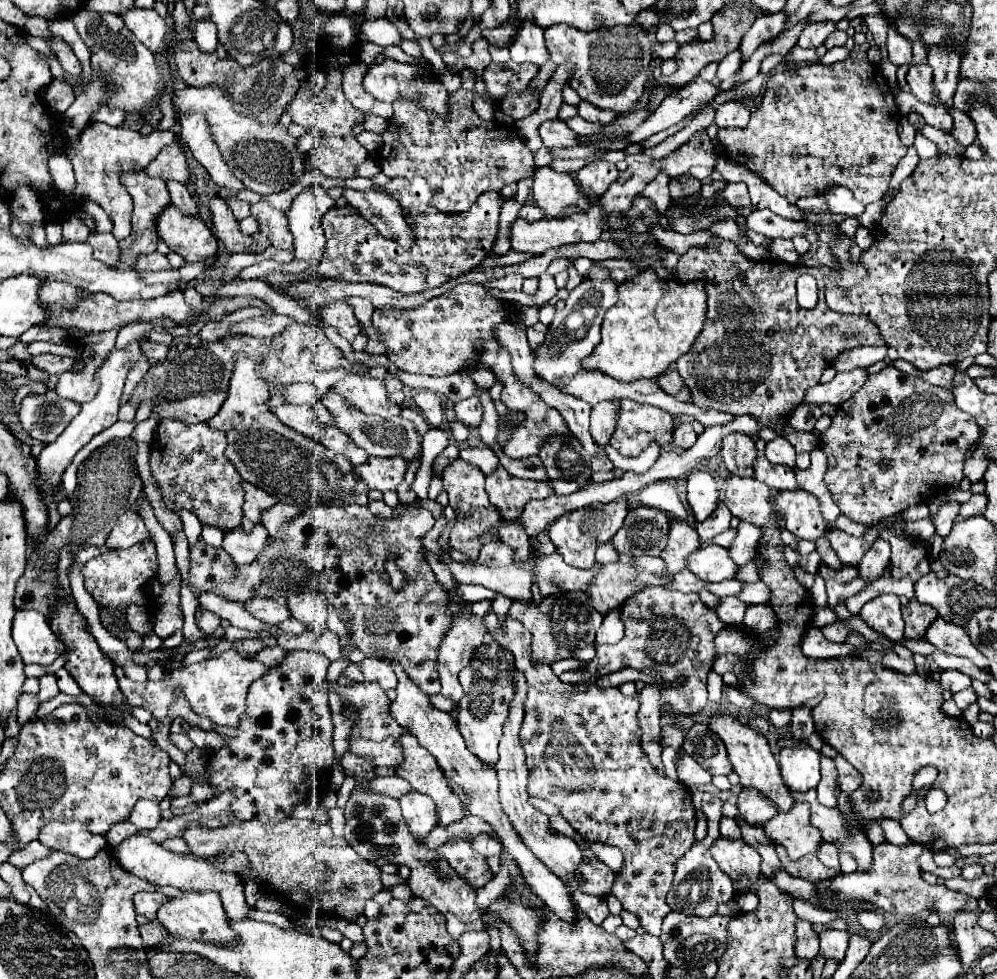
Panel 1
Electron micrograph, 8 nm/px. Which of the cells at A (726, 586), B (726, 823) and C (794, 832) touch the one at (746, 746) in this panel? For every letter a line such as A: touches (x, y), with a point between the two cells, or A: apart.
A: apart
B: apart
C: touches (789, 809)

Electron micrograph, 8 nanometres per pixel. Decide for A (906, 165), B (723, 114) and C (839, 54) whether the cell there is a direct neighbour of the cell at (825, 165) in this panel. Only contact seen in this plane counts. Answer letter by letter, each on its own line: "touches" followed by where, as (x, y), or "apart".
A: touches (893, 172)
B: touches (738, 127)
C: touches (832, 62)

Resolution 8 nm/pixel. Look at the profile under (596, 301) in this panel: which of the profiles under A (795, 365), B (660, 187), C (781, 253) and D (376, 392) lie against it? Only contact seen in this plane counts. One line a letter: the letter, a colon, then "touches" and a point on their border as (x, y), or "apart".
A: touches (712, 409)
B: apart
C: apart
D: apart

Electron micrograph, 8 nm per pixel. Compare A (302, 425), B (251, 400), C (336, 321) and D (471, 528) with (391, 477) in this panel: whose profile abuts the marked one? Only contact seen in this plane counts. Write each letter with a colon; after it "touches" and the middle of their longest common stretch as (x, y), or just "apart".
A: touches (361, 463)
B: touches (360, 478)
C: apart
D: apart

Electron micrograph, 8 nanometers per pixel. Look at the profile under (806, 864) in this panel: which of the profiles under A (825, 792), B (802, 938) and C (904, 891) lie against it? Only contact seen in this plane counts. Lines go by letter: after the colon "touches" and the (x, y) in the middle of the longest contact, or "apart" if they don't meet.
A: apart
B: apart
C: touches (828, 878)

